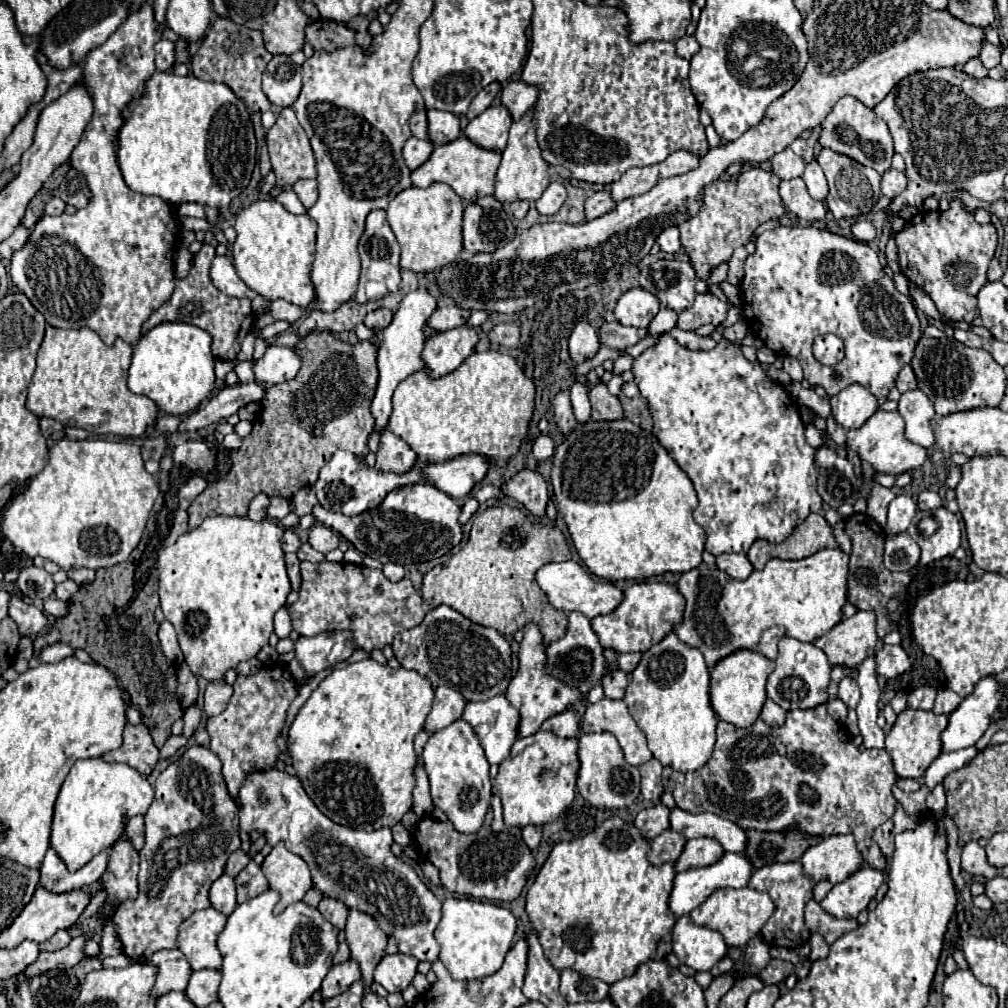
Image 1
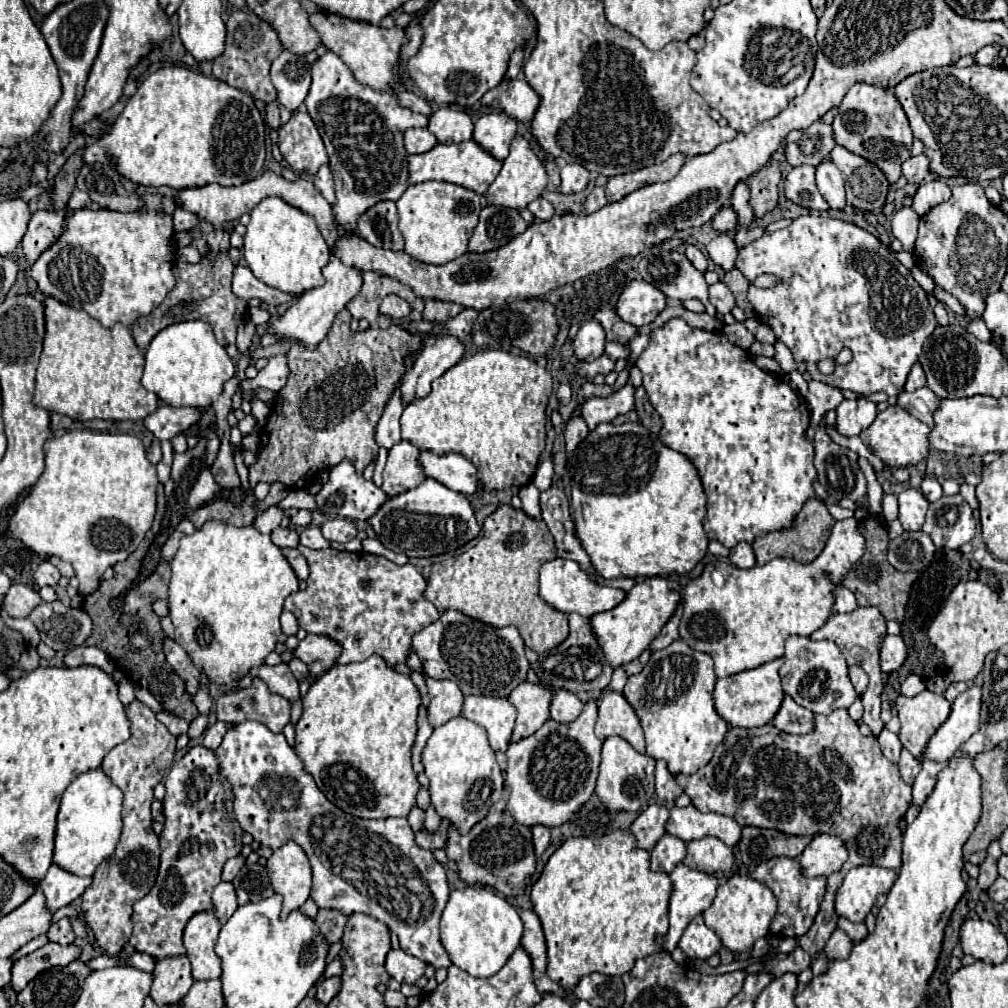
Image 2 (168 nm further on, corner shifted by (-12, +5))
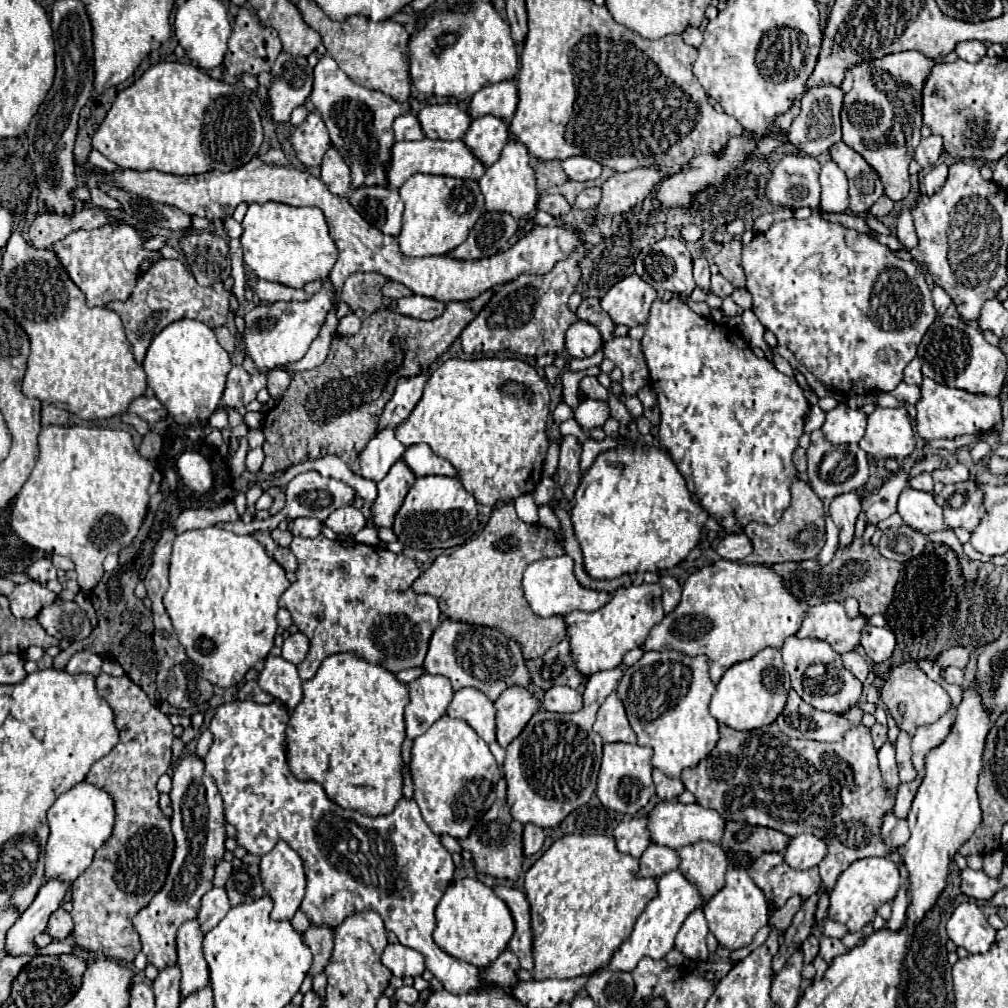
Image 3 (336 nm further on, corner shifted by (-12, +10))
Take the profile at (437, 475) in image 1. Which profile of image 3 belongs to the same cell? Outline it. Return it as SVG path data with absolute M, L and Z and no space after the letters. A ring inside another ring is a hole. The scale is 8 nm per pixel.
M418 444L418 446L408 446L406 452L402 454L402 460L406 462L406 466L410 466L410 470L414 472L414 476L428 476L428 474L442 474L442 476L456 476L454 466L436 456L430 446L426 444Z

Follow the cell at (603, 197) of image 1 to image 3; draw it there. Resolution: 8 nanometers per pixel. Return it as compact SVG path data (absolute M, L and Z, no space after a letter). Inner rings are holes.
M594 186L594 188L582 190L582 192L576 196L574 208L578 208L578 210L590 210L590 208L594 208L598 202L600 202L600 188Z

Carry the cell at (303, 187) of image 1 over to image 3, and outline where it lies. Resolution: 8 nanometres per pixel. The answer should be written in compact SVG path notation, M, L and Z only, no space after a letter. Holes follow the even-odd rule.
M330 146L328 152L324 154L320 170L322 170L320 178L332 194L346 196L352 190L352 186L350 186L350 166L344 162L344 158L338 154L338 150L334 146Z

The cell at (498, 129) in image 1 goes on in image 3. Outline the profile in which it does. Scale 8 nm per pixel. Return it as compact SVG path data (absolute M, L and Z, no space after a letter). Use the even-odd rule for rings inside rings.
M484 116L472 120L464 136L464 144L486 168L500 158L502 146L506 142L508 142L508 126L496 116Z

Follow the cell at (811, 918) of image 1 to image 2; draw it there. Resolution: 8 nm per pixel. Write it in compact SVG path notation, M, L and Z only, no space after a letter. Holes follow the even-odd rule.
M840 917L840 919L838 919L838 927L840 927L842 931L846 931L848 937L850 937L854 943L862 941L862 939L868 935L864 923L852 923L852 921L848 921L846 917Z

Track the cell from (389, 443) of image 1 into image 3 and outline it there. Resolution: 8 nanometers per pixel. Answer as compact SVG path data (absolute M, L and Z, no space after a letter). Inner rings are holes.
M398 460L390 468L386 478L382 482L378 482L378 498L370 506L370 520L364 526L364 530L360 530L354 536L356 542L370 544L370 546L380 544L378 530L380 528L392 528L394 514L400 510L400 506L402 506L408 490L412 488L414 480L416 478L412 474L412 470L404 464L404 460Z

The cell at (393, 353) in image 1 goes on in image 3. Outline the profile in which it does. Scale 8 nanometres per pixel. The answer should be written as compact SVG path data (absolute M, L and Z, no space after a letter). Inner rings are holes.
M380 430L366 446L366 450L360 454L360 464L362 464L362 478L380 482L390 466L402 458L404 446L396 440L394 430Z

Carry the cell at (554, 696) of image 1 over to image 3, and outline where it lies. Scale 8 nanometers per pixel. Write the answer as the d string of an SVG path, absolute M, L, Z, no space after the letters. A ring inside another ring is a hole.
M512 686L500 694L496 706L496 742L506 748L538 712L538 700L526 688Z

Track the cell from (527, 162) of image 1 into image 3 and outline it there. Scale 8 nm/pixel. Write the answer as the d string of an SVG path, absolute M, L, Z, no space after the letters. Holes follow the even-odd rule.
M510 140L504 146L500 158L490 168L486 168L486 172L478 180L478 184L480 184L480 190L486 198L486 210L488 212L508 212L516 220L520 220L520 218L524 218L536 210L538 190L536 190L534 170L528 164L528 150L522 144L516 144L514 140Z

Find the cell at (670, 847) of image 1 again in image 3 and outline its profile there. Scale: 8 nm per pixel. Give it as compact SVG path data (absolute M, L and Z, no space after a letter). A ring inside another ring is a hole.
M650 844L644 854L640 856L640 868L636 872L638 878L652 878L662 876L666 872L676 870L680 864L680 858L674 850L658 844Z

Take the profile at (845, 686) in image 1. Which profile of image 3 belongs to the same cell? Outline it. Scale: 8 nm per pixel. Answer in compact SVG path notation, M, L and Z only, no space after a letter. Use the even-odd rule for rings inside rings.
M850 650L850 652L842 654L840 658L842 658L842 664L844 664L860 682L866 680L866 676L868 676L868 662L866 662L866 658L864 658L858 650Z

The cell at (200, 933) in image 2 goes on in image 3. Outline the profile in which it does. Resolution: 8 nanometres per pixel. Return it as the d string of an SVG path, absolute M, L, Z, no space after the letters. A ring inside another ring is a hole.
M190 920L178 928L176 934L176 952L178 952L178 968L182 972L180 978L180 998L184 1000L192 992L204 988L210 980L208 962L202 954L202 938L200 926L196 920Z

